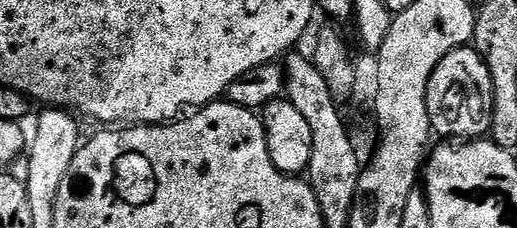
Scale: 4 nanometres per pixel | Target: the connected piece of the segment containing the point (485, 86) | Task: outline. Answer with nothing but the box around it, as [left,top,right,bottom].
[426,47,494,139]

